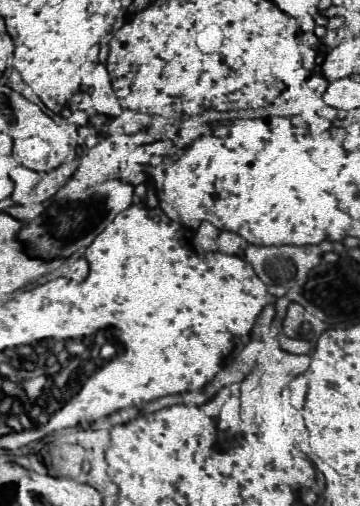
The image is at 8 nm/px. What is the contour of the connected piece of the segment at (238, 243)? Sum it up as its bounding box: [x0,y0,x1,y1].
[216,232,248,256]

